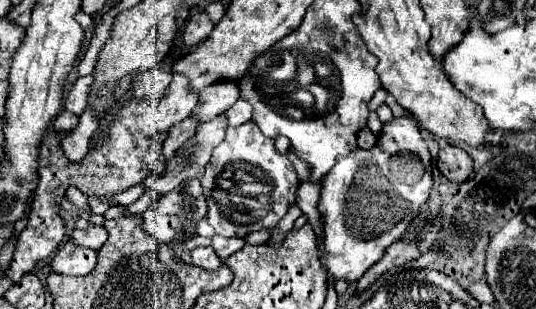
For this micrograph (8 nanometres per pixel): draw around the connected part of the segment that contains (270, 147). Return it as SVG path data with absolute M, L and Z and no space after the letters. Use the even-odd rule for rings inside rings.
M254 121L226 129L226 139L212 151L212 159L206 165L206 171L200 181L208 203L208 215L206 215L208 223L214 227L218 235L240 239L244 239L252 231L274 229L276 223L286 215L288 207L296 201L296 189L298 189L298 177L294 165L286 155L276 153L274 139L264 137Z

